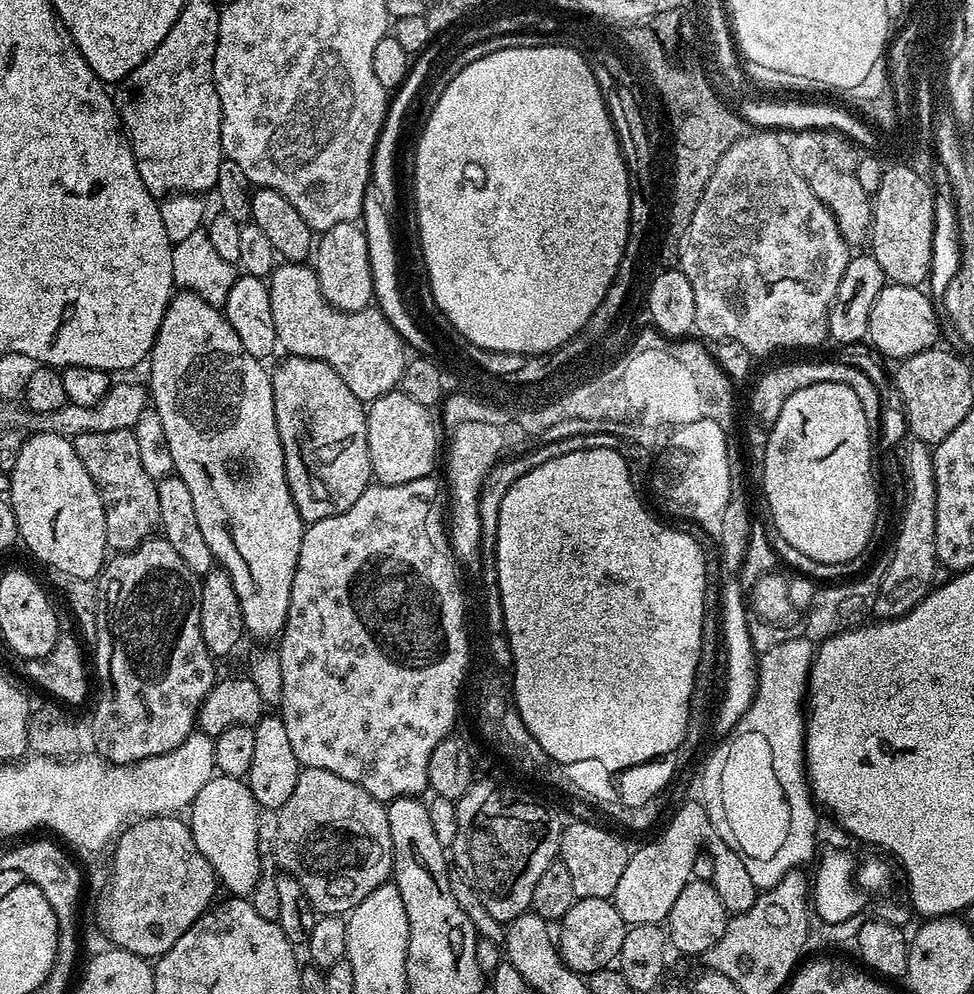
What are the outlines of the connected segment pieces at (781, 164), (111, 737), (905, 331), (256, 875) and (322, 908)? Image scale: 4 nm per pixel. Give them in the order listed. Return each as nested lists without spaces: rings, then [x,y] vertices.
[[[756,130],[753,136],[744,134],[734,141],[721,154],[710,174],[709,182],[704,188],[708,200],[724,200],[724,204],[702,204],[697,202],[693,216],[686,227],[685,236],[680,240],[680,260],[678,267],[690,278],[690,287],[694,289],[694,318],[695,331],[709,336],[713,342],[733,340],[740,342],[752,352],[753,357],[760,358],[767,352],[776,352],[779,348],[812,348],[820,344],[828,336],[828,308],[838,294],[838,282],[842,282],[842,274],[846,274],[846,266],[850,259],[850,244],[845,240],[836,227],[836,218],[831,210],[817,198],[807,180],[794,170],[788,157],[788,149],[783,139],[779,140],[777,133],[772,130]]]
[[[162,538],[143,540],[138,547],[132,548],[129,552],[113,555],[105,563],[102,573],[102,604],[106,609],[106,616],[108,612],[109,628],[108,636],[101,635],[98,640],[101,648],[96,660],[100,665],[94,668],[94,676],[95,679],[96,676],[100,679],[100,697],[96,700],[96,713],[92,716],[92,740],[96,743],[95,751],[104,759],[110,760],[114,764],[133,764],[151,756],[166,754],[177,748],[197,727],[202,702],[218,676],[218,673],[212,669],[214,657],[209,652],[206,642],[202,642],[202,626],[200,625],[201,583],[201,577],[194,575],[190,570],[190,566],[186,566],[186,562],[182,562],[182,558],[178,558],[174,546],[170,546],[170,542],[166,542]]]
[[[891,282],[885,283],[882,294],[878,294],[878,299],[870,310],[867,343],[881,357],[893,356],[893,361],[896,362],[914,354],[922,354],[922,350],[927,348],[937,347],[940,324],[936,321],[936,310],[938,314],[937,305],[923,287],[911,288]]]
[[[213,775],[190,805],[190,827],[194,834],[194,842],[198,850],[210,862],[216,872],[217,881],[229,888],[231,895],[236,898],[247,897],[262,875],[260,869],[260,853],[258,817],[261,807],[257,804],[254,794],[247,783],[239,776]]]
[[[301,767],[294,794],[277,811],[278,836],[274,845],[281,873],[293,876],[302,886],[313,912],[320,916],[343,917],[379,884],[389,883],[392,875],[392,843],[387,807],[362,790],[360,784],[346,782],[330,770]]]

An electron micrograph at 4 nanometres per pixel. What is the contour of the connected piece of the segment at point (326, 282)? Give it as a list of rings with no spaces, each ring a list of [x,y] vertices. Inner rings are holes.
[[[338,222],[330,230],[319,233],[314,248],[316,284],[320,293],[340,312],[357,312],[373,303],[372,271],[368,257],[368,243],[363,227],[356,222]]]

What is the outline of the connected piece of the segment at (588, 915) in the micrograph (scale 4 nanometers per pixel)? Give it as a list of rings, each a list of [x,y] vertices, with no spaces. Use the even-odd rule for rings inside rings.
[[[578,898],[558,926],[556,941],[561,961],[571,973],[582,976],[607,968],[619,957],[627,929],[611,899]]]

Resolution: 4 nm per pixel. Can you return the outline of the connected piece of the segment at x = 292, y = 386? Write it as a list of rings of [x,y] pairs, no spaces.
[[[285,355],[284,361],[271,369],[272,393],[274,394],[274,418],[278,422],[278,438],[282,442],[282,454],[286,466],[286,482],[298,506],[298,514],[308,524],[334,514],[342,514],[358,502],[362,490],[373,483],[370,466],[370,450],[366,442],[365,401],[358,399],[350,386],[338,378],[338,370],[321,360]]]

